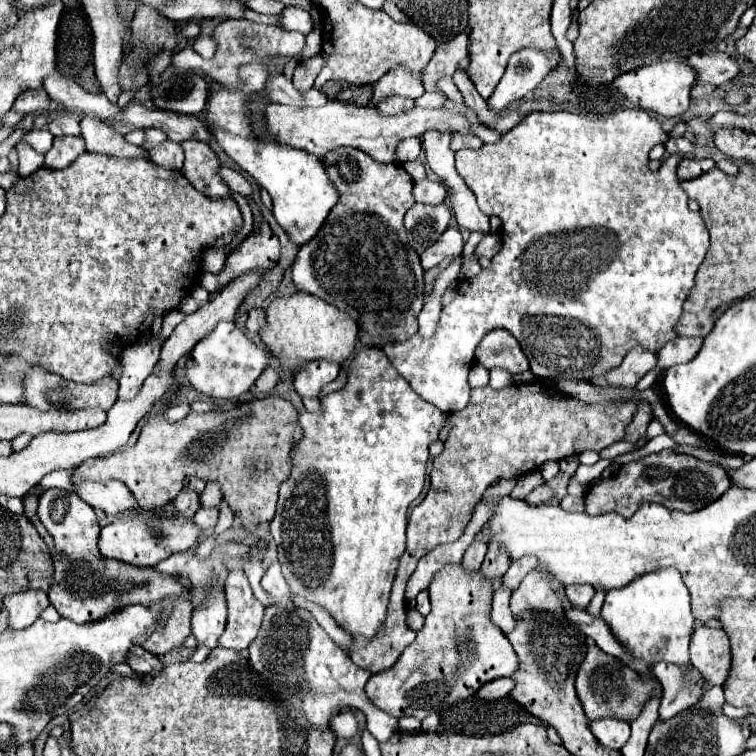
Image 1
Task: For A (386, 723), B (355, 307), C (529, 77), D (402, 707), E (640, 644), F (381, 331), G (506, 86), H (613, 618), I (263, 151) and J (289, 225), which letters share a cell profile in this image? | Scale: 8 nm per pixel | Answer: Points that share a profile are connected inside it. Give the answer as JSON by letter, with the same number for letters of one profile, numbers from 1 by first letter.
{"A":1,"B":2,"C":3,"D":4,"E":5,"F":2,"G":3,"H":5,"I":6,"J":6}

